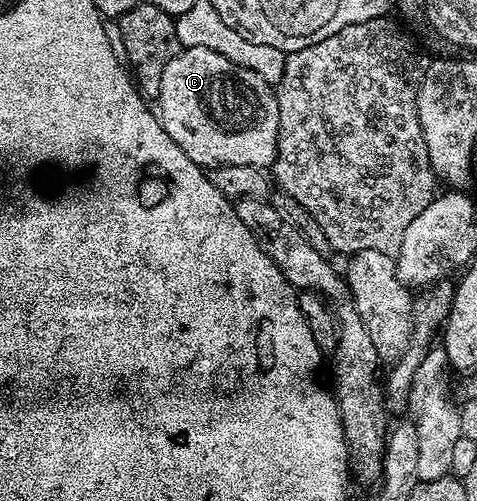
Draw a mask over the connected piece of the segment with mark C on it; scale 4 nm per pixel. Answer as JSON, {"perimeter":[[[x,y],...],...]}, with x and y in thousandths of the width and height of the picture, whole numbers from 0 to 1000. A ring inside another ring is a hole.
{"perimeter":[[[384,96],[344,132],[327,224],[352,275],[426,337],[528,331],[558,339],[583,305],[587,212],[577,170],[553,164],[537,140],[478,124],[453,100]]]}

